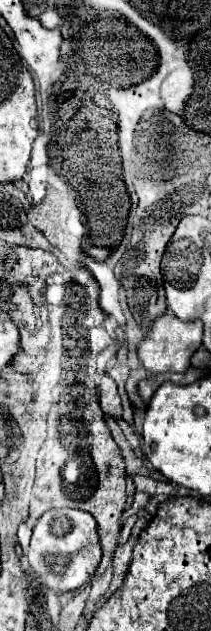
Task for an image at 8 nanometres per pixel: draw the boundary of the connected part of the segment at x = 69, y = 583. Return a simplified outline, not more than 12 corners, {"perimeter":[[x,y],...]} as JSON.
{"perimeter":[[47,510],[29,568],[53,590],[91,582],[101,546],[91,514]]}

